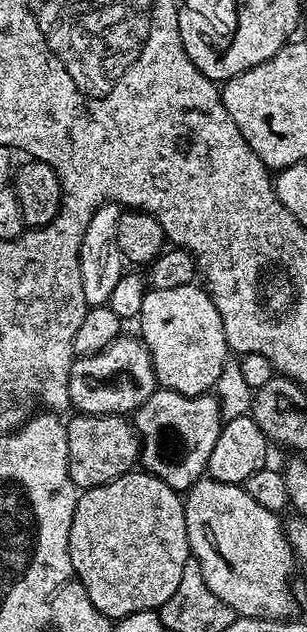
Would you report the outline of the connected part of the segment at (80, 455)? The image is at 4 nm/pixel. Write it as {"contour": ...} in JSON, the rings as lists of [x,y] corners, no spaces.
{"contour":[[[77,414],[67,420],[69,476],[74,486],[90,490],[133,470],[140,457],[140,440],[133,424],[119,415]]]}

